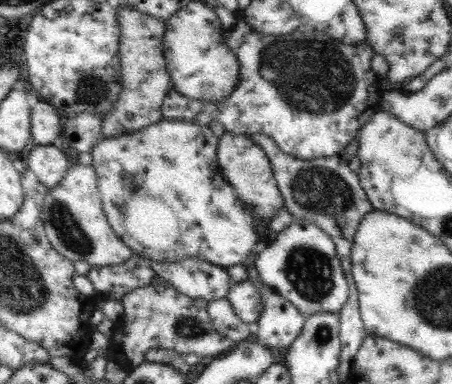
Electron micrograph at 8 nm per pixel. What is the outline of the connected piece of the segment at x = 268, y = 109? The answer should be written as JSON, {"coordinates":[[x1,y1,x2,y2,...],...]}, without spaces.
{"coordinates":[[240,17,225,31,224,42,236,55,239,64,238,87,216,104,181,97,172,89,163,99,161,110,164,119,194,122,206,127,210,127,212,121,218,121,234,135,268,135,279,150,305,160,339,154,350,141,358,140,364,124,381,110,380,100,384,91,379,86,381,78,371,69,374,49,366,42,344,44,306,24,285,35,263,35]]}

